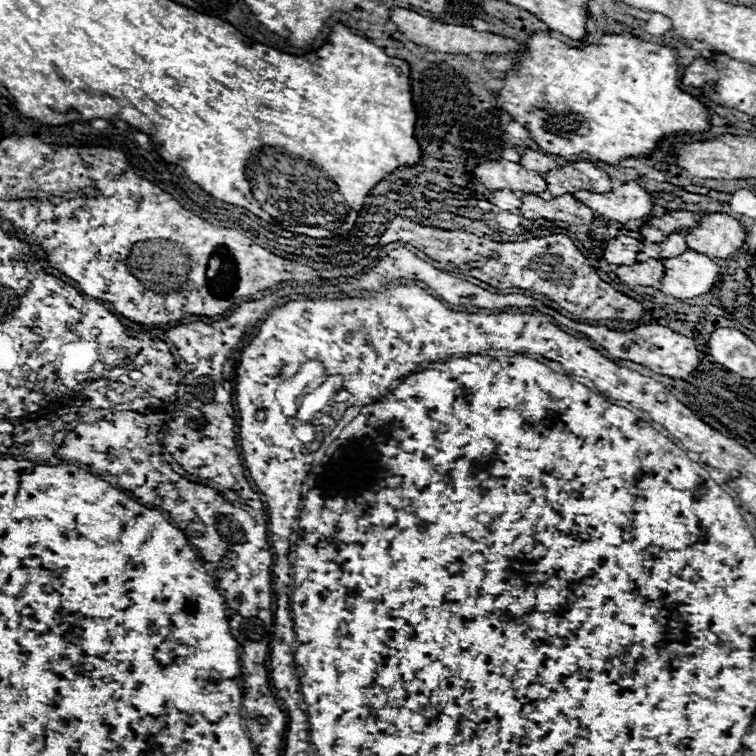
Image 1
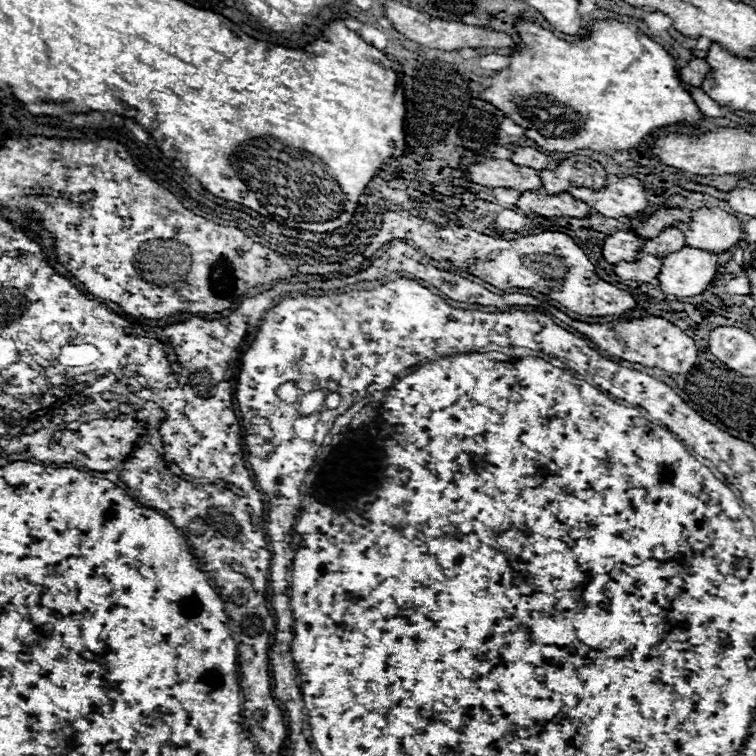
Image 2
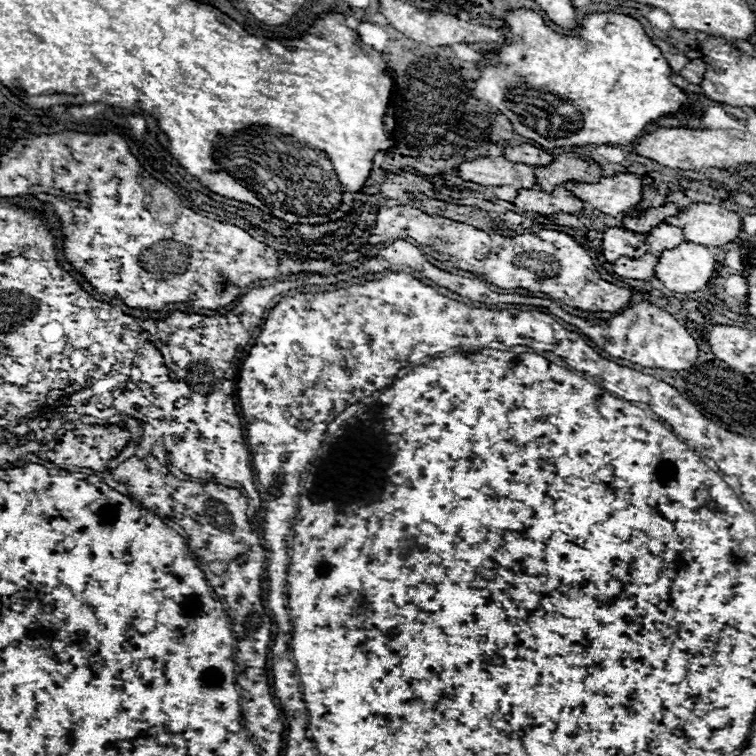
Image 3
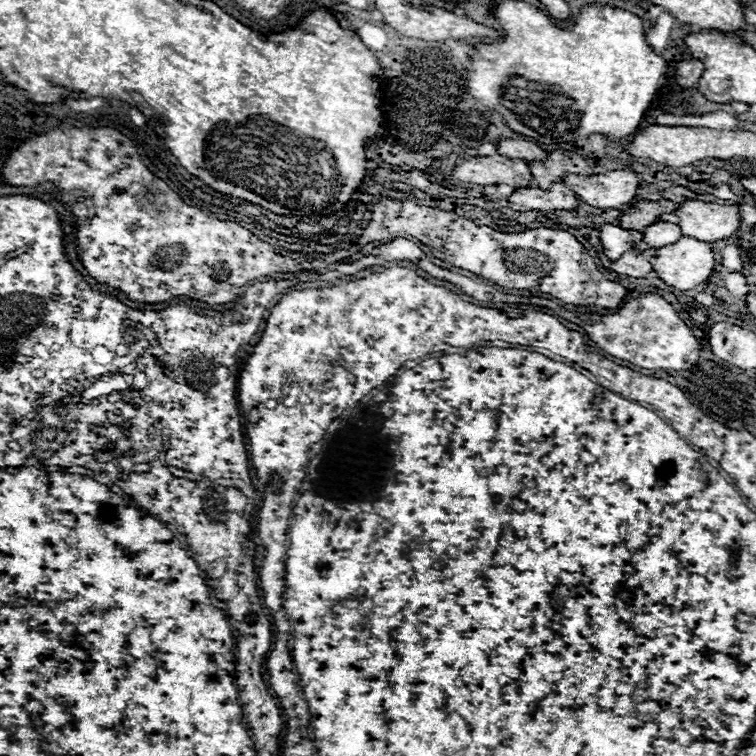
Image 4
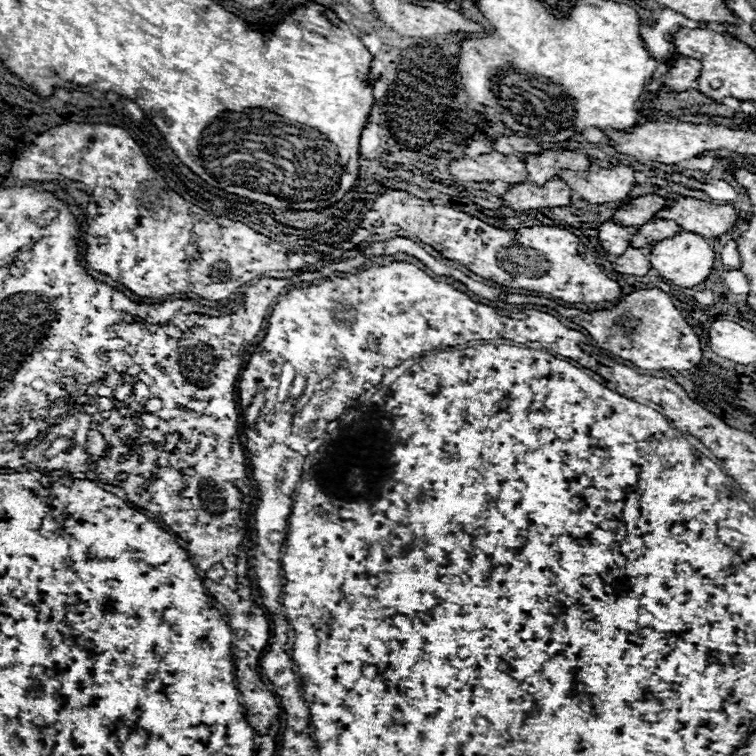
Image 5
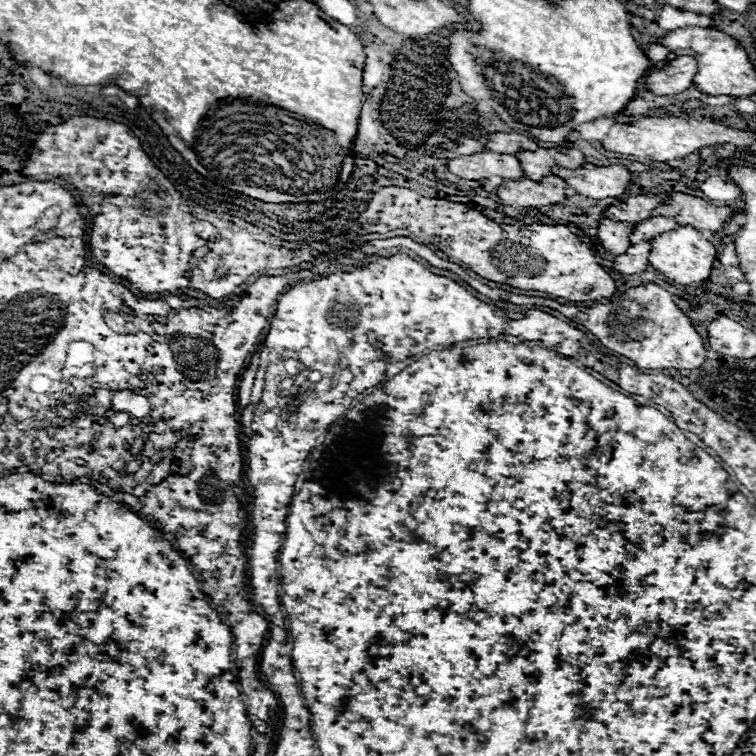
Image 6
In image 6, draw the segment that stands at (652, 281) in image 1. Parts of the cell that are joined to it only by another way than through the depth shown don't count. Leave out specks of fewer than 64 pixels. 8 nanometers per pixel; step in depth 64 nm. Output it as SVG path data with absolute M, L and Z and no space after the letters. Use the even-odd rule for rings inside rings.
M650 242L634 244L626 250L626 254L614 258L614 270L622 274L640 274L650 266L648 254L650 254Z

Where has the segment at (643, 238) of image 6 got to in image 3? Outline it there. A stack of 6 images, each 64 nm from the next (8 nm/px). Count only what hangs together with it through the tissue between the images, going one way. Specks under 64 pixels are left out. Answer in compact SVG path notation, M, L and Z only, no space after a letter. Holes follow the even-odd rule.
M660 224L654 228L644 242L644 252L662 252L662 250L672 250L684 240L684 234L680 228L670 226L670 224Z

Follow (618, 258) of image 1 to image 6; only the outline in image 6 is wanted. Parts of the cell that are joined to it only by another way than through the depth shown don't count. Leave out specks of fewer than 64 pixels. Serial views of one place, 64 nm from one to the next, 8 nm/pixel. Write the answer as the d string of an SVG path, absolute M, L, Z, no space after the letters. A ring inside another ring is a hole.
M602 218L602 222L598 224L598 238L600 238L600 244L620 256L626 252L626 248L630 246L630 234L634 232L634 226L632 224L626 224L626 222L614 222L610 218Z

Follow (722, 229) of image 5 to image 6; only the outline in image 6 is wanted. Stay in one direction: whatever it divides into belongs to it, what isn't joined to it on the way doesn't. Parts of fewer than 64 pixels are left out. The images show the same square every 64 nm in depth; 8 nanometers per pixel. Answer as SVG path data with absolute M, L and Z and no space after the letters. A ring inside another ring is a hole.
M682 192L670 194L668 200L652 212L652 216L672 216L682 226L694 226L704 232L718 232L732 218L734 210L730 206L714 206L702 198L688 196Z

